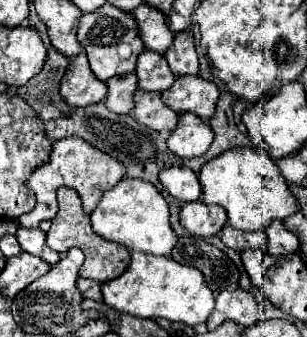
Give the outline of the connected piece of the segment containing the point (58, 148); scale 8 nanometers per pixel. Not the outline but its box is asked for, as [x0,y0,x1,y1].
[20,138,124,228]

